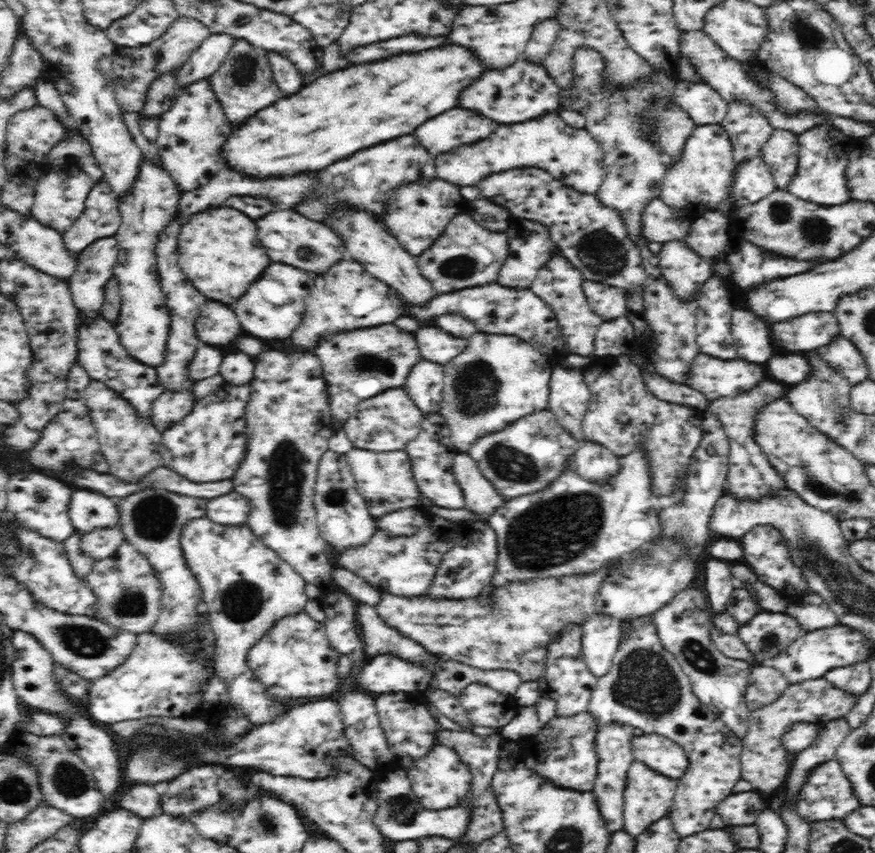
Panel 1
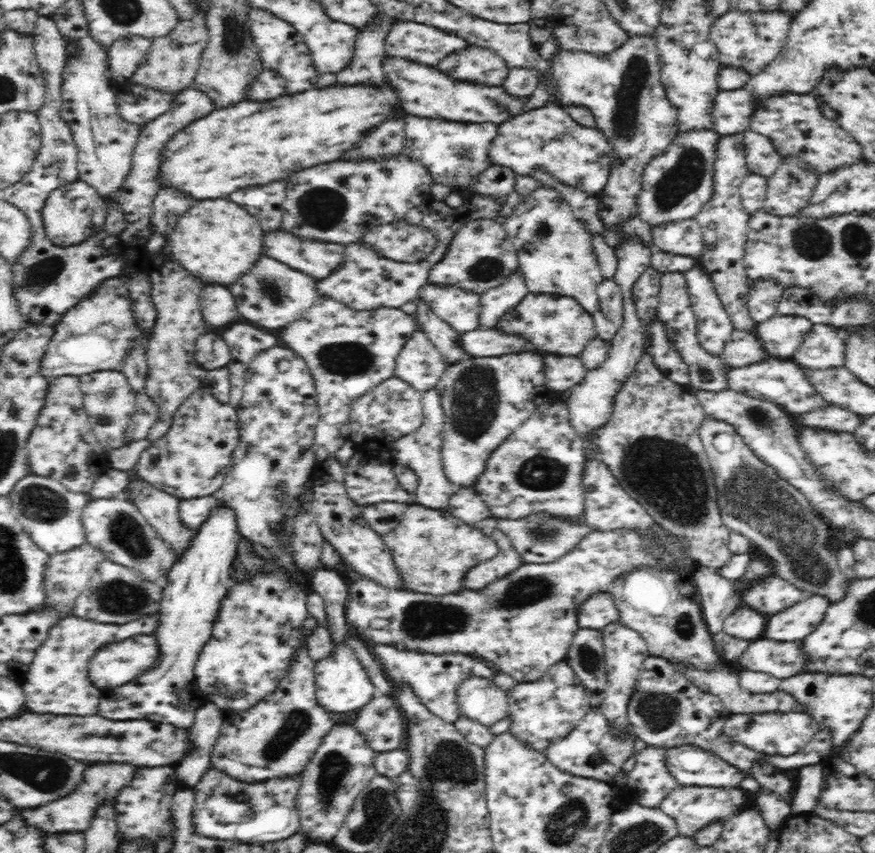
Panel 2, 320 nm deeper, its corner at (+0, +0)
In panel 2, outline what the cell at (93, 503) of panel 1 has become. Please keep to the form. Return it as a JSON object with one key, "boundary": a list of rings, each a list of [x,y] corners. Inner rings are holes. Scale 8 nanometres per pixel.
{"boundary":[[[91,497],[82,510],[81,519],[86,543],[102,551],[106,560],[134,569],[144,580],[163,584],[170,568],[179,559],[176,551],[160,538],[136,505],[126,498]]]}

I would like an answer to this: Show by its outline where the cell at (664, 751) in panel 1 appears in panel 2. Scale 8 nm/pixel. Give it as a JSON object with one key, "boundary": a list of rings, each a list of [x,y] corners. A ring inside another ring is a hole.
{"boundary":[[[696,745],[667,748],[666,766],[682,787],[735,788],[744,778],[750,778],[716,753]]]}

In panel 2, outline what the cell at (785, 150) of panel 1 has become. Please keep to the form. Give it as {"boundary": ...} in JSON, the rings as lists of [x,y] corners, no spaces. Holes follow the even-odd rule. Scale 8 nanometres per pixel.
{"boundary":[[[750,129],[745,130],[742,135],[745,159],[750,174],[761,175],[766,178],[772,176],[783,161],[783,157],[776,152],[772,141],[767,136]]]}

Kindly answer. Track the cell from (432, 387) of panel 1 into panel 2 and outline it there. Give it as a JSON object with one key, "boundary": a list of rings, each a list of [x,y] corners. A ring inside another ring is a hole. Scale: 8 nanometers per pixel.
{"boundary":[[[422,330],[414,331],[397,358],[395,376],[422,392],[436,388],[446,368],[444,356],[430,344]]]}

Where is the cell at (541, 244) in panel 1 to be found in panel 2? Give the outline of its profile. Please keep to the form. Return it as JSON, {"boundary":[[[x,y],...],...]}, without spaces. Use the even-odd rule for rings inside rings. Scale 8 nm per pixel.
{"boundary":[[[512,272],[504,284],[491,288],[480,295],[480,324],[494,328],[506,312],[510,312],[529,293],[522,274]]]}

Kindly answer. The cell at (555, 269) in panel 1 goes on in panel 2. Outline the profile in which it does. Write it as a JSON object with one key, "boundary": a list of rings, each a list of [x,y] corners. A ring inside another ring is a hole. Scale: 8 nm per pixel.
{"boundary":[[[538,188],[518,202],[512,217],[501,224],[518,252],[519,272],[529,292],[569,296],[590,315],[599,310],[597,288],[605,278],[592,247],[592,238],[555,190]]]}

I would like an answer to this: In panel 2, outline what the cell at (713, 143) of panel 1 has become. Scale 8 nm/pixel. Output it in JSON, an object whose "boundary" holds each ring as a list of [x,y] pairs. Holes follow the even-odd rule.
{"boundary":[[[702,128],[680,133],[669,147],[655,156],[645,167],[642,174],[642,192],[638,194],[638,216],[652,226],[673,223],[680,220],[694,219],[698,212],[710,202],[714,194],[714,161],[718,141],[722,135],[714,129]]]}

